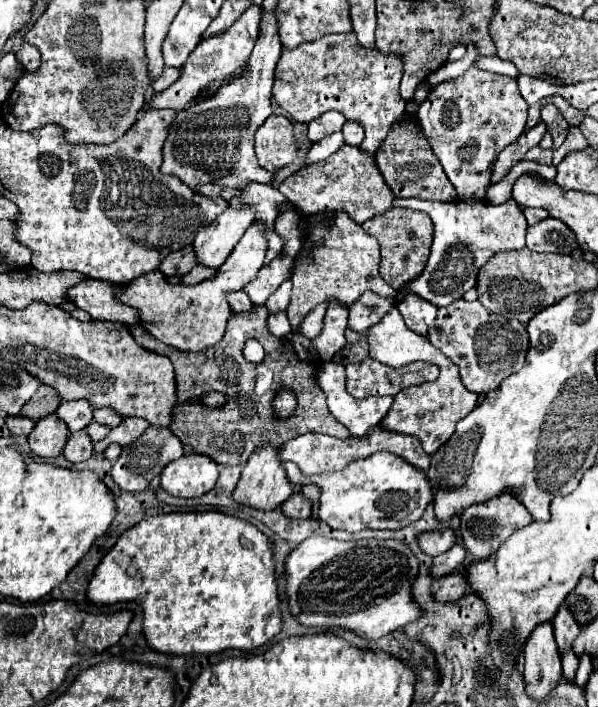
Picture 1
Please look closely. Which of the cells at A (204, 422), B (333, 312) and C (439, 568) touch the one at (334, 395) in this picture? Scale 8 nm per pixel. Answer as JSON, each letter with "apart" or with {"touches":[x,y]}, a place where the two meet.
{"A":{"touches":[326,402]},"B":{"touches":[327,361]},"C":"apart"}

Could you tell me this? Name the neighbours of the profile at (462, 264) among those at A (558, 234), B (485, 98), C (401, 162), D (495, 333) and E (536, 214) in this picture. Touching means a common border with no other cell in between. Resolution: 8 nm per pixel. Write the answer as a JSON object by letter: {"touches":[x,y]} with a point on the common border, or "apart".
{"A":{"touches":[525,235]},"B":{"touches":[470,201]},"C":{"touches":[425,199]},"D":{"touches":[451,303]},"E":{"touches":[523,214]}}

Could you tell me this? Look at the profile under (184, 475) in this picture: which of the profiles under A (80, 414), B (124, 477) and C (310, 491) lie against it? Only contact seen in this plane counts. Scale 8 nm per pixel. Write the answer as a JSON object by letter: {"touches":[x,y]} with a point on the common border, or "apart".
{"A":"apart","B":{"touches":[170,462]},"C":"apart"}

